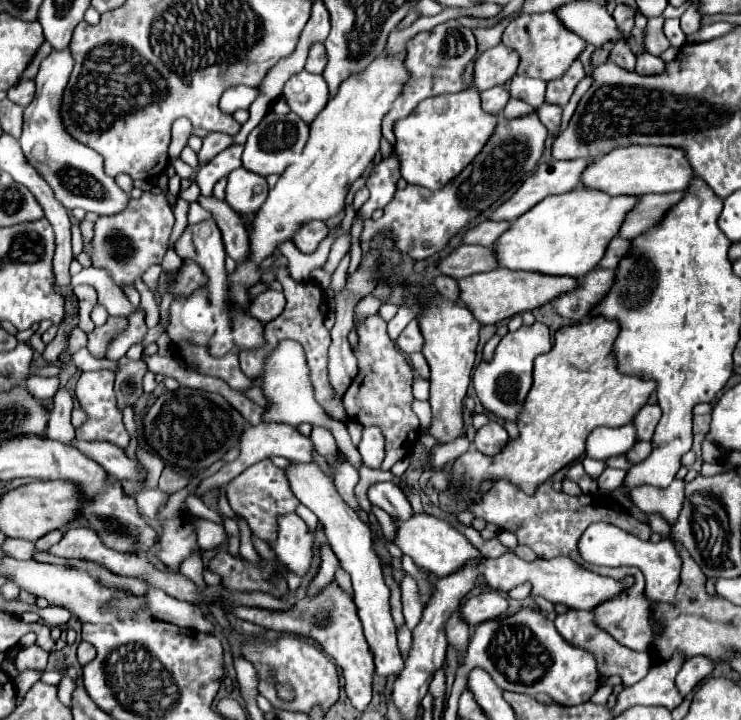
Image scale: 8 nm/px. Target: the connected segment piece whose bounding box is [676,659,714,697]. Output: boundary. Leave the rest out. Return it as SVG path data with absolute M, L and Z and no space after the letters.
M690 659L690 663L682 665L682 671L676 675L676 687L682 697L686 697L702 679L706 679L712 673L714 667L706 663L706 659Z

